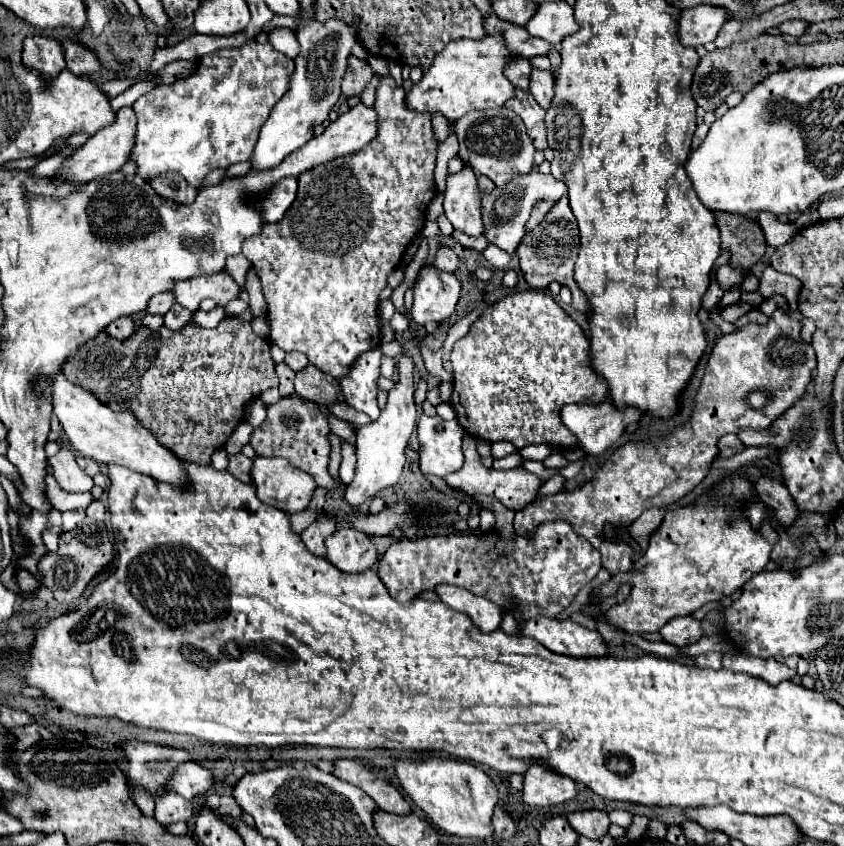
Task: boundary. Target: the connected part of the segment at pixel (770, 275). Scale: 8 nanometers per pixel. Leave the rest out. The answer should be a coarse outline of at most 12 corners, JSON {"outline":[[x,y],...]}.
{"outline":[[767,266],[759,292],[765,298],[785,296],[791,312],[797,312],[799,278]]}

